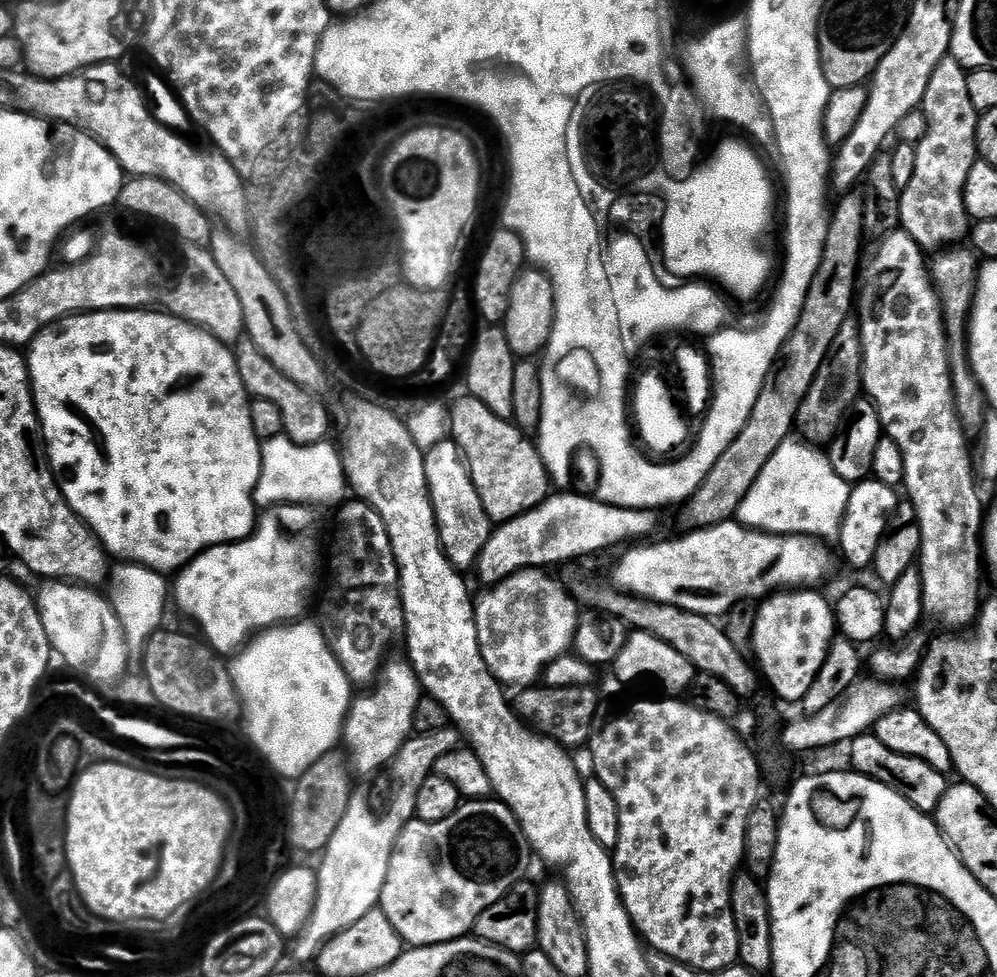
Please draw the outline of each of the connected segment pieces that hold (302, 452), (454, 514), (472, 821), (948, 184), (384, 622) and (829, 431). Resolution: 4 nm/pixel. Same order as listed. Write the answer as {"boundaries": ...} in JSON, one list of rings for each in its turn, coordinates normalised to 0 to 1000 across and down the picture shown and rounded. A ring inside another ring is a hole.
{"boundaries":[[[[287,445],[264,451],[261,460],[261,488],[257,494],[258,517],[278,516],[321,516],[340,517],[351,504],[349,486],[345,483],[345,468],[342,460],[333,452],[303,456],[296,454]],[[342,511],[342,512],[341,512]],[[341,512],[341,513],[340,513]]],[[[452,448],[442,451],[427,463],[425,476],[445,566],[449,568],[455,580],[462,583],[472,582],[493,549],[495,534],[487,526],[483,510],[473,492],[473,485],[469,482],[465,465],[461,462],[461,455]]],[[[497,817],[469,819],[443,841],[423,841],[414,837],[403,850],[393,871],[387,903],[379,928],[391,940],[402,961],[412,969],[426,970],[464,962],[476,951],[483,931],[495,927],[512,910],[527,900],[530,883],[536,880],[534,865],[520,837]]],[[[954,55],[941,63],[937,76],[933,76],[925,114],[931,123],[931,135],[919,147],[917,182],[903,199],[903,233],[924,255],[943,256],[972,241],[967,195],[969,182],[981,163],[979,134],[983,119],[977,104],[973,104],[971,74]]],[[[346,515],[340,521],[341,541],[338,542],[337,554],[333,557],[333,595],[329,598],[329,611],[325,614],[324,638],[331,648],[331,658],[349,695],[354,701],[365,702],[378,695],[390,670],[388,667],[393,654],[404,648],[405,617],[401,611],[401,581],[397,578],[391,547],[387,542],[385,531],[369,516],[356,515]]],[[[852,325],[841,338],[837,351],[832,354],[832,362],[828,362],[828,371],[824,371],[824,379],[816,387],[812,395],[812,403],[804,411],[798,425],[798,438],[813,453],[826,456],[839,445],[841,436],[853,420],[853,416],[864,408],[867,395],[867,355],[863,345],[863,333]]]]}

